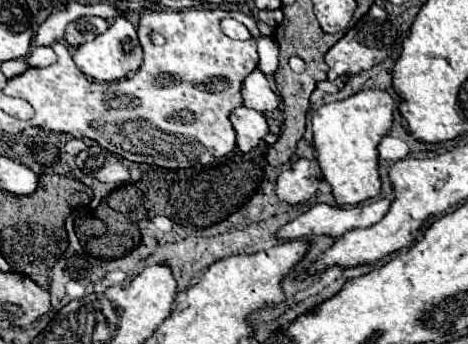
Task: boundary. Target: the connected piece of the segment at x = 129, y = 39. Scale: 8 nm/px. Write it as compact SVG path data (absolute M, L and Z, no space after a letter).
M123 16L117 18L117 22L113 22L105 34L97 36L93 42L81 44L73 54L73 62L89 80L95 82L115 82L125 78L131 70L137 70L143 62L143 50L135 26Z

